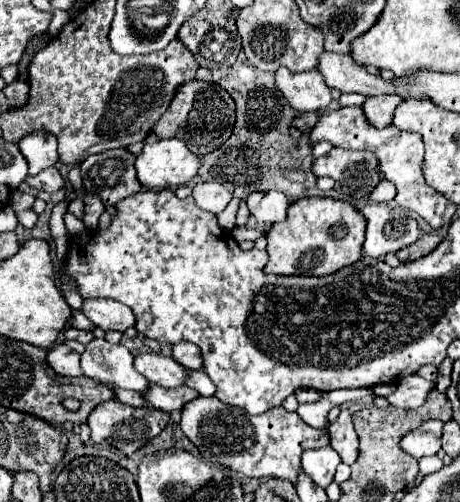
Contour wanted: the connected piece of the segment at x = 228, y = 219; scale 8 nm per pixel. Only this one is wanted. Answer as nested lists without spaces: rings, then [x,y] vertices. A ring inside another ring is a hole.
[[[233,199],[233,201],[227,205],[227,209],[217,215],[217,223],[219,223],[221,229],[231,231],[231,229],[235,227],[235,213],[237,213],[237,207],[239,207],[239,201]]]

